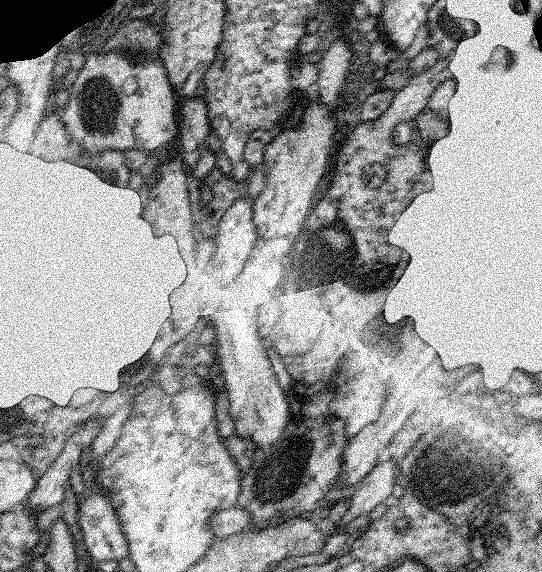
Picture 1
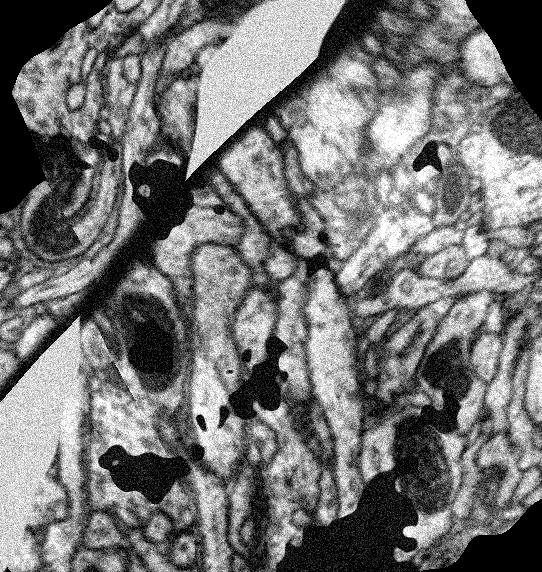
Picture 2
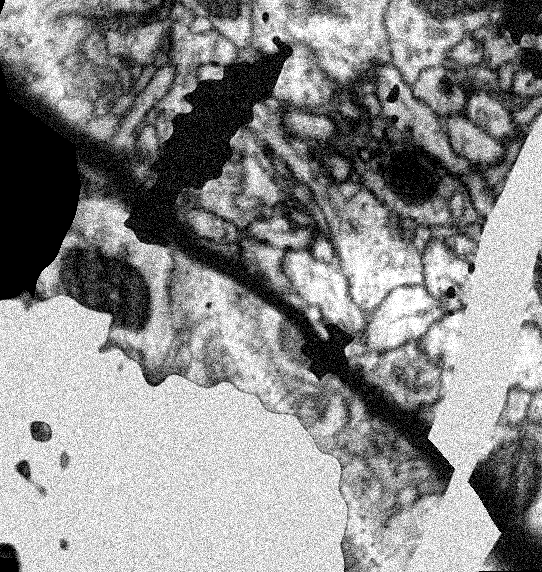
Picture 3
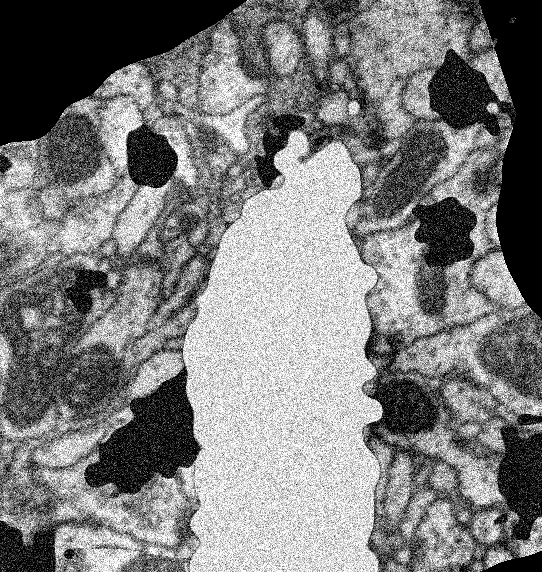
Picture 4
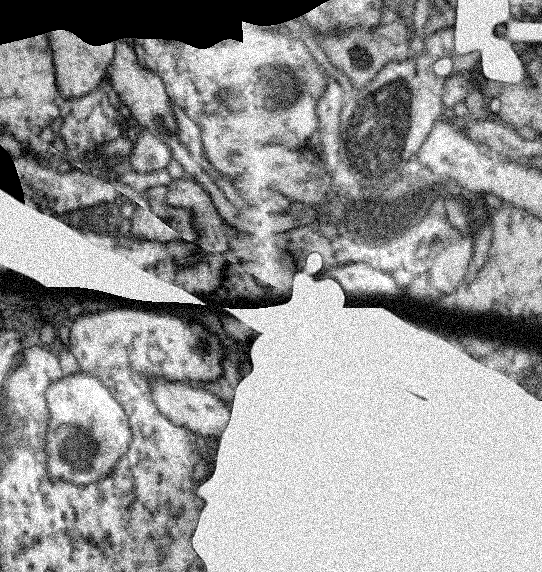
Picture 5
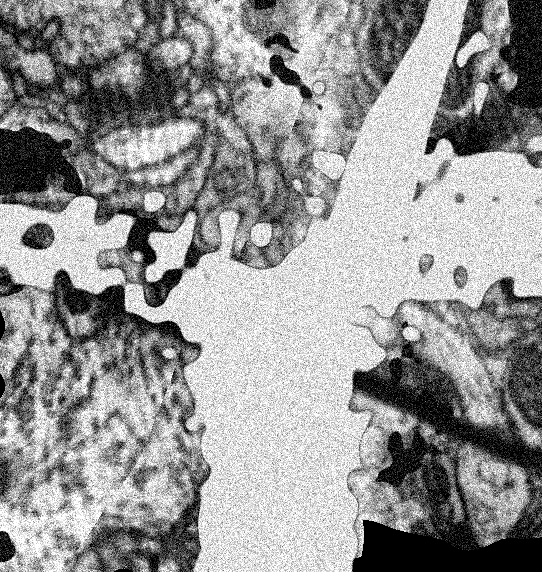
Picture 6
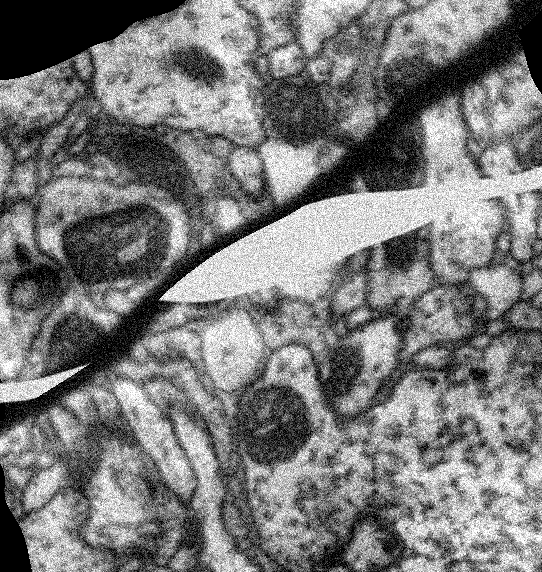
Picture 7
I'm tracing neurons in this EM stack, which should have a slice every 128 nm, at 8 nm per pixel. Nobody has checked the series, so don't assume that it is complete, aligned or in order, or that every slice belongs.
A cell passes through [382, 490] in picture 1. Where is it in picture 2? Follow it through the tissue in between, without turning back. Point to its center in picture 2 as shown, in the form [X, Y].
[78, 277]

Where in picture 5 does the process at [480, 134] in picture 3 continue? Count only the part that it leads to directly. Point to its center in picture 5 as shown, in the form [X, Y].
[445, 148]

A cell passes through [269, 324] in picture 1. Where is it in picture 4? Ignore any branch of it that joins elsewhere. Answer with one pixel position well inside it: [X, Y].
[61, 454]

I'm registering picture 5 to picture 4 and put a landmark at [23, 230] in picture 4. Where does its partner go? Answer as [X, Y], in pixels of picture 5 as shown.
[155, 514]

